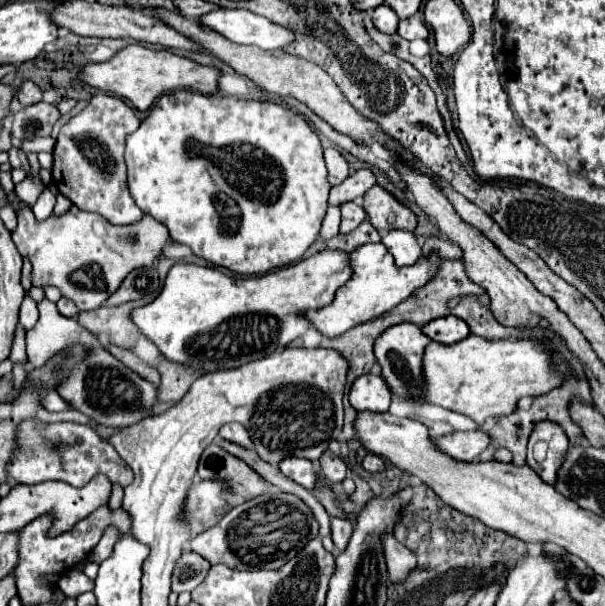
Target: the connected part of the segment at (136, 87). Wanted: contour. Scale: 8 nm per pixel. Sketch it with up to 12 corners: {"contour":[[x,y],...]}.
{"contour":[[129,44],[79,80],[145,112],[167,90],[215,94],[219,70]]}

